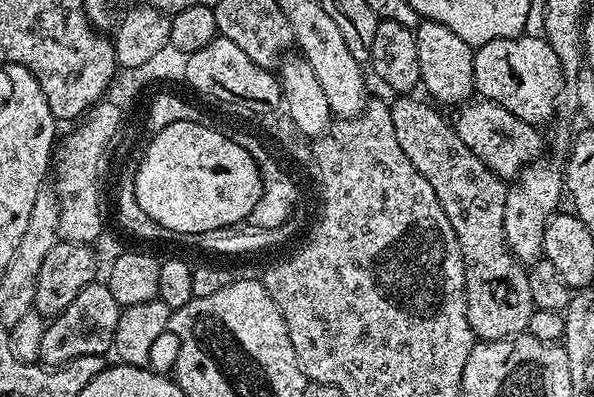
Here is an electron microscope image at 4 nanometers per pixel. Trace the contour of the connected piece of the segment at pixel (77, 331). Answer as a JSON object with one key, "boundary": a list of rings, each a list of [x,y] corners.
{"boundary":[[[92,283],[68,303],[60,316],[53,318],[40,342],[38,361],[48,366],[67,365],[80,355],[106,355],[111,352],[120,306],[112,299],[112,291],[104,283]]]}

